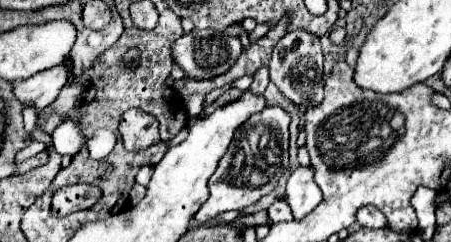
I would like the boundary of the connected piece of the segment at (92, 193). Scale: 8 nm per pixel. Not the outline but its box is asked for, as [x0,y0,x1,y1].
[52,185,99,217]

